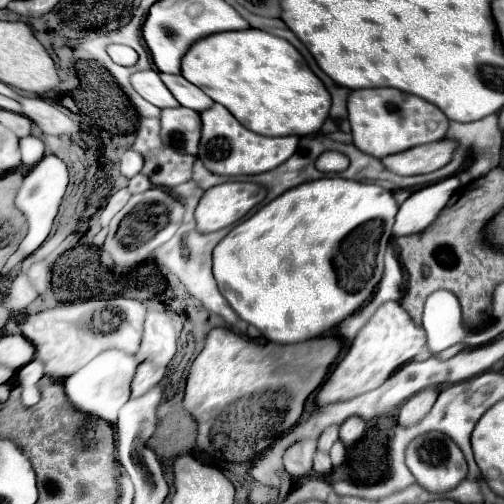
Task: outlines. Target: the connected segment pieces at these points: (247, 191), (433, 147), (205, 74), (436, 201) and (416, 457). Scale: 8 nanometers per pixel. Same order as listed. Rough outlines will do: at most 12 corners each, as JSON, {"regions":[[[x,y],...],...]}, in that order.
{"regions":[[[246,181],[210,187],[196,207],[198,231],[240,221],[264,199]],[[450,139],[426,143],[382,163],[398,175],[442,169],[454,155]],[[260,29],[216,33],[180,75],[268,137],[314,135],[330,93]],[[456,177],[414,191],[394,237],[428,229],[460,187]],[[424,433],[406,447],[406,467],[432,493],[468,473],[450,437]]]}

